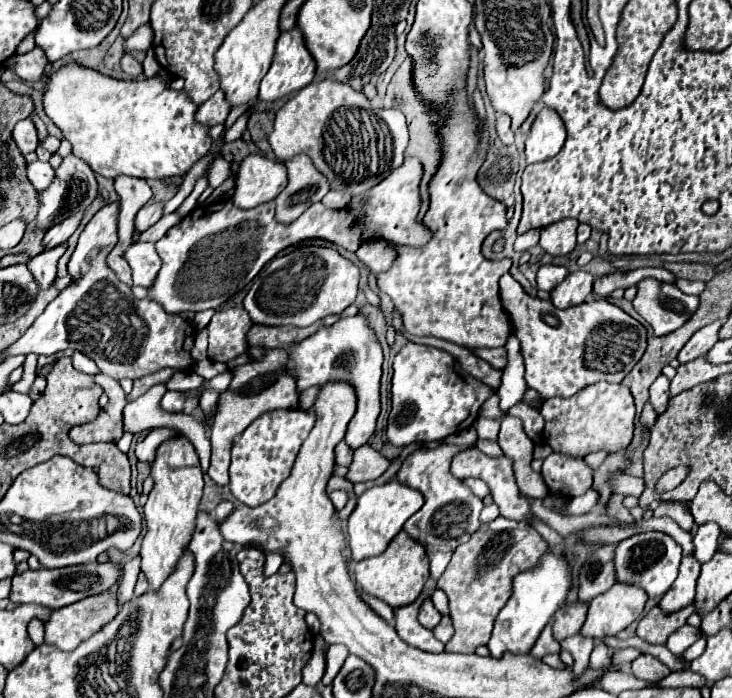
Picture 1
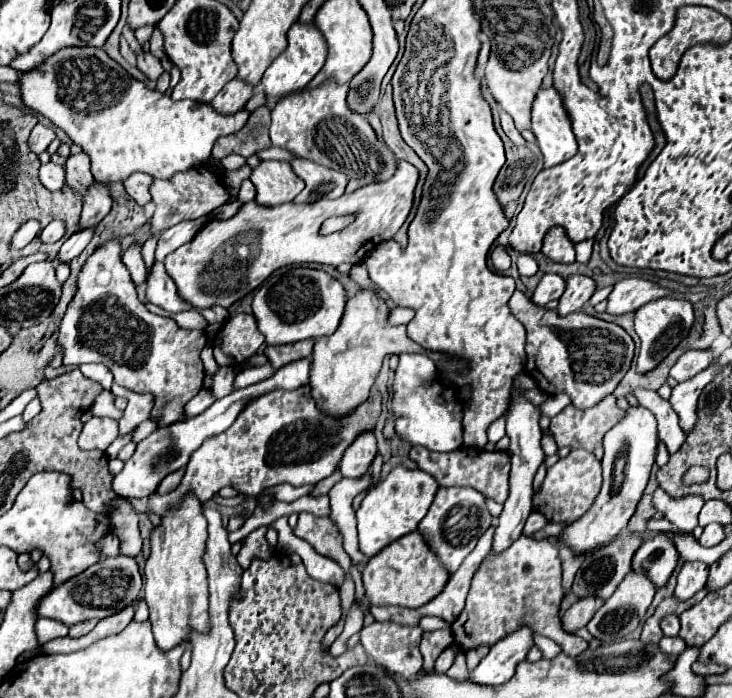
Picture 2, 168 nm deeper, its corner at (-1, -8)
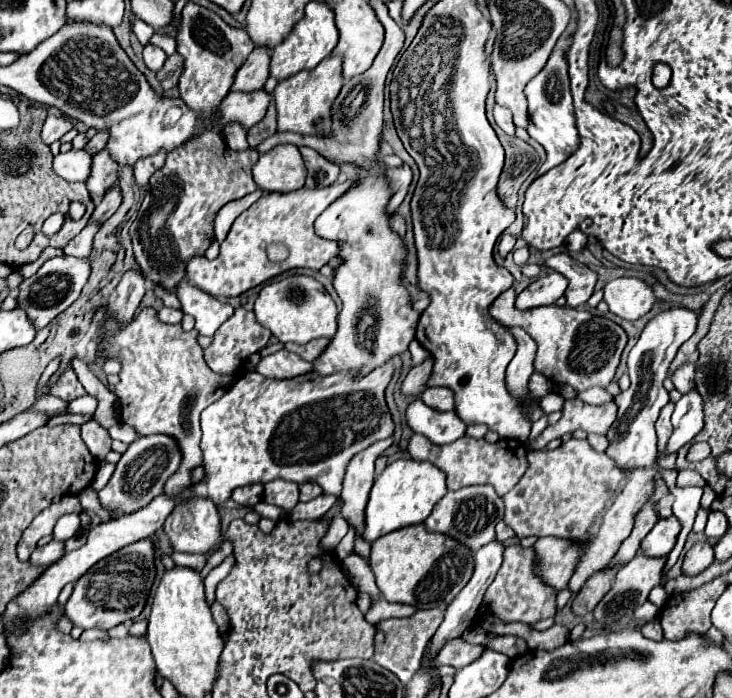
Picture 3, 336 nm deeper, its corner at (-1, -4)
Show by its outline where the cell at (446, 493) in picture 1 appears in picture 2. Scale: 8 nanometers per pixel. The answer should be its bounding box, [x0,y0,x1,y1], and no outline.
[419,488,491,574]

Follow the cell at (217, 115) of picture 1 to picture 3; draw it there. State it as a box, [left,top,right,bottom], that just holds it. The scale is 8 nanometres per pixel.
[231,48,269,92]

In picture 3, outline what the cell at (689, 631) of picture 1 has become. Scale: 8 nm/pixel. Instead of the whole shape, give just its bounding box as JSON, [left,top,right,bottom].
[641,622,663,640]

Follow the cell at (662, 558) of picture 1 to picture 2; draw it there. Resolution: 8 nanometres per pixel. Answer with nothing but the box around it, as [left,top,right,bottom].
[633,534,679,588]

